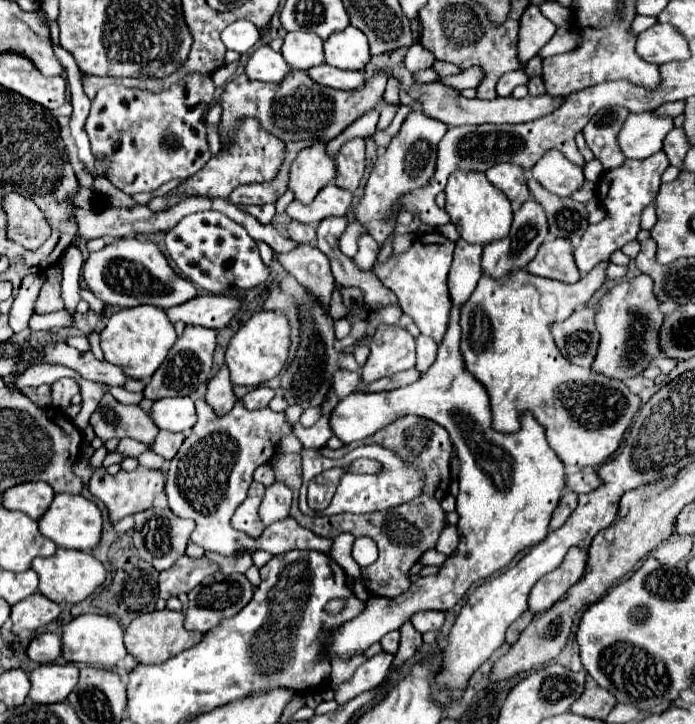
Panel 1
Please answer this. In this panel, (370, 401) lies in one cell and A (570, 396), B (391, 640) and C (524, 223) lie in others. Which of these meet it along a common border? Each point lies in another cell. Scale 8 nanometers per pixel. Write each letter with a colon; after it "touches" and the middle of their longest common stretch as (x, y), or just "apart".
A: touches (487, 389)
B: touches (388, 633)
C: touches (480, 261)

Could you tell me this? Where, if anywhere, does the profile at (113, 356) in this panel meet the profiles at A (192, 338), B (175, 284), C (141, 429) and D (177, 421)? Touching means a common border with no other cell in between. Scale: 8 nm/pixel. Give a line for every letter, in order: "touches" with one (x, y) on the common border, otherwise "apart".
A: touches (163, 360)
B: touches (144, 304)
C: apart
D: apart

